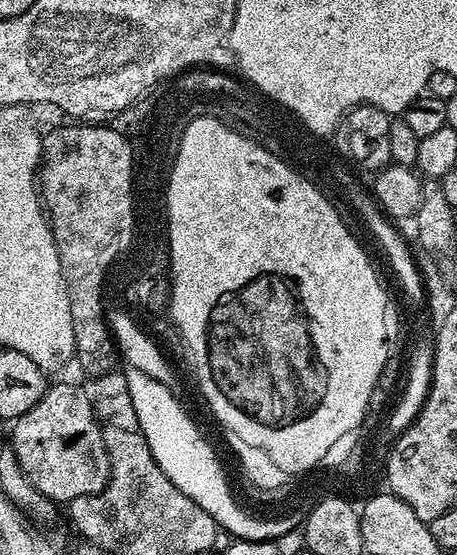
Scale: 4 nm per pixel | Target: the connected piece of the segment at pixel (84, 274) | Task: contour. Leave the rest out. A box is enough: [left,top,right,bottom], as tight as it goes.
[40,122,130,378]

